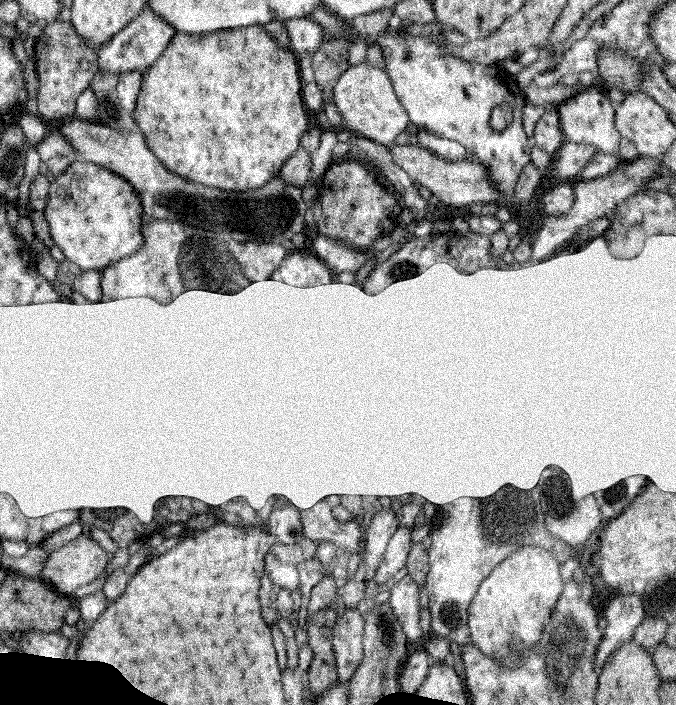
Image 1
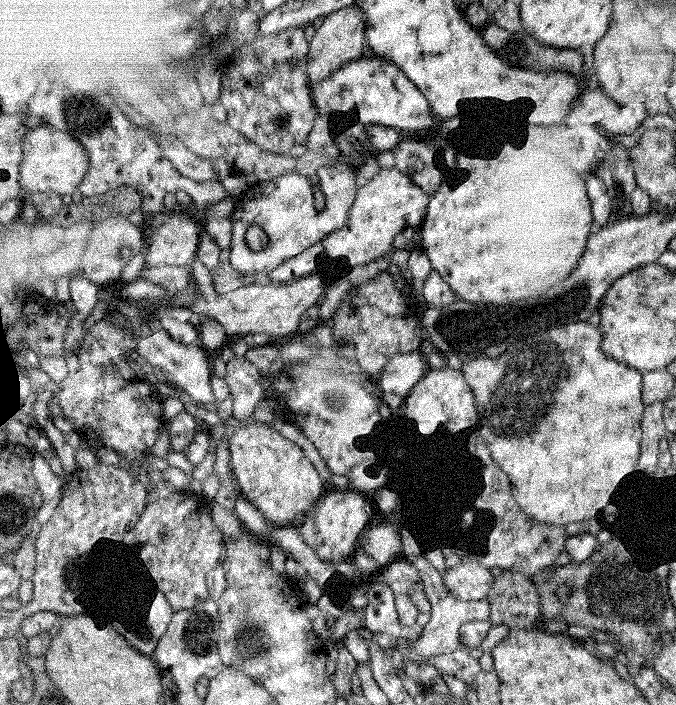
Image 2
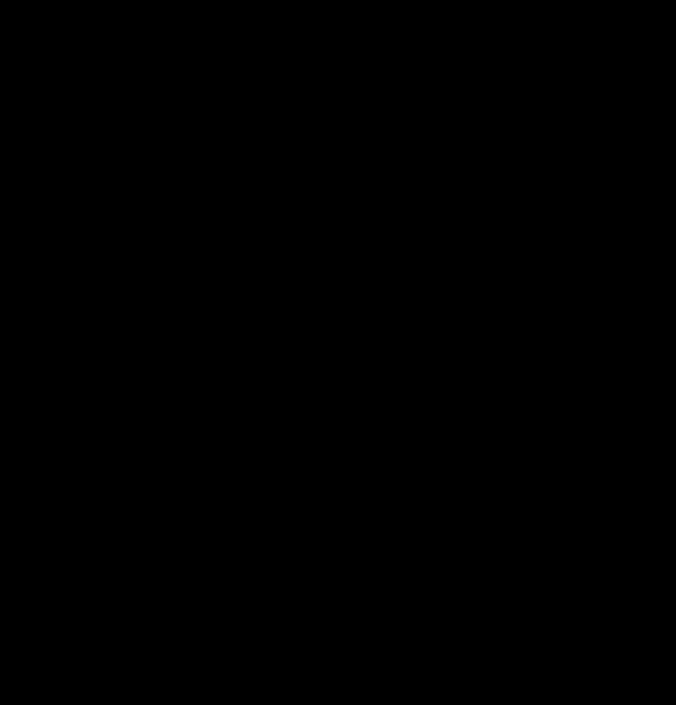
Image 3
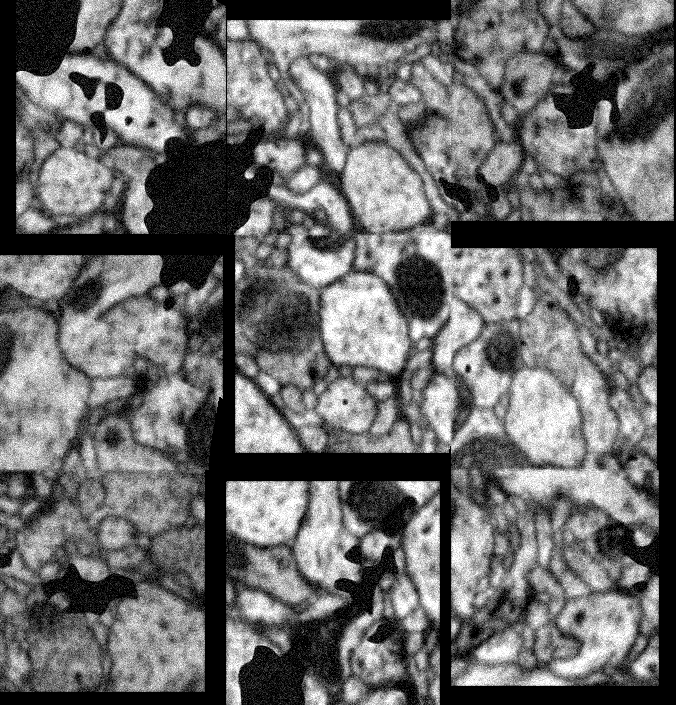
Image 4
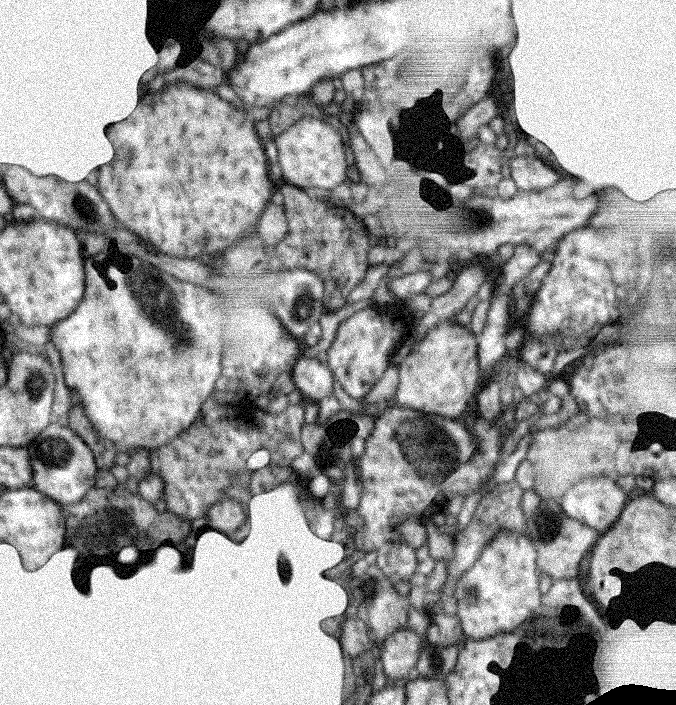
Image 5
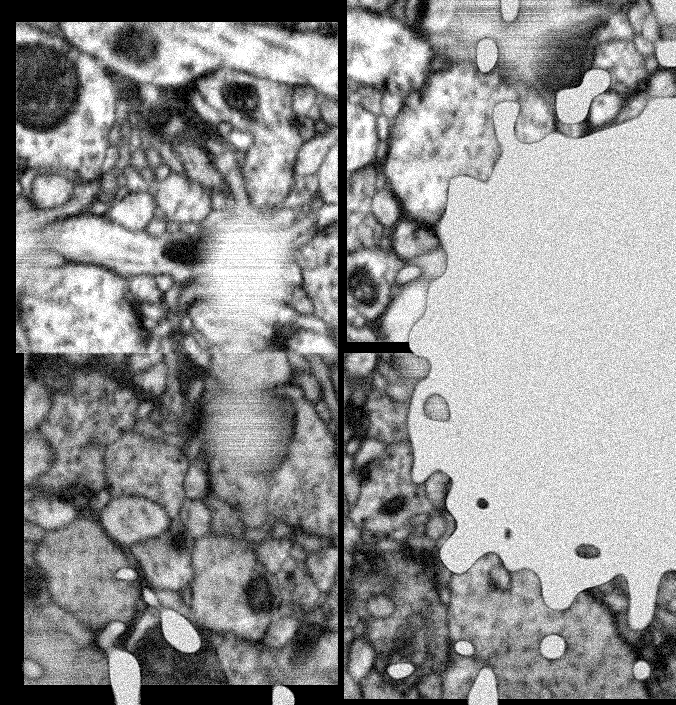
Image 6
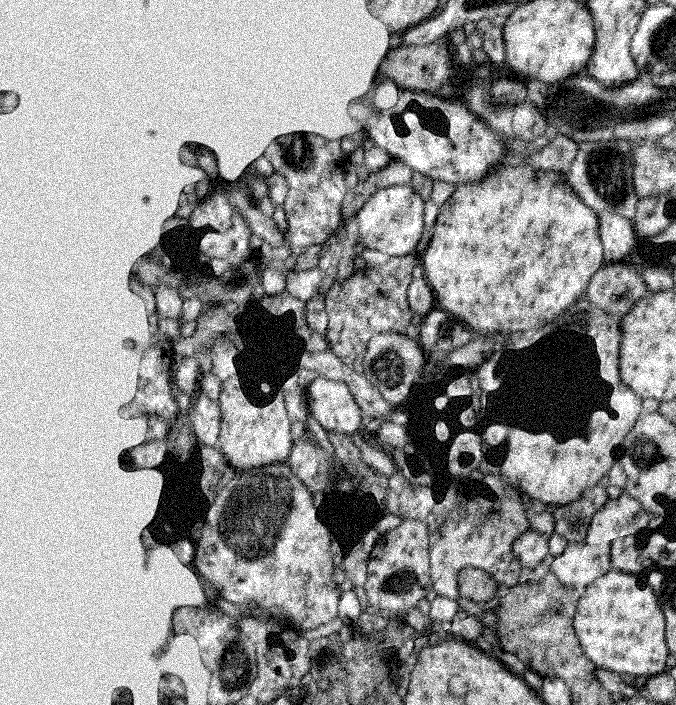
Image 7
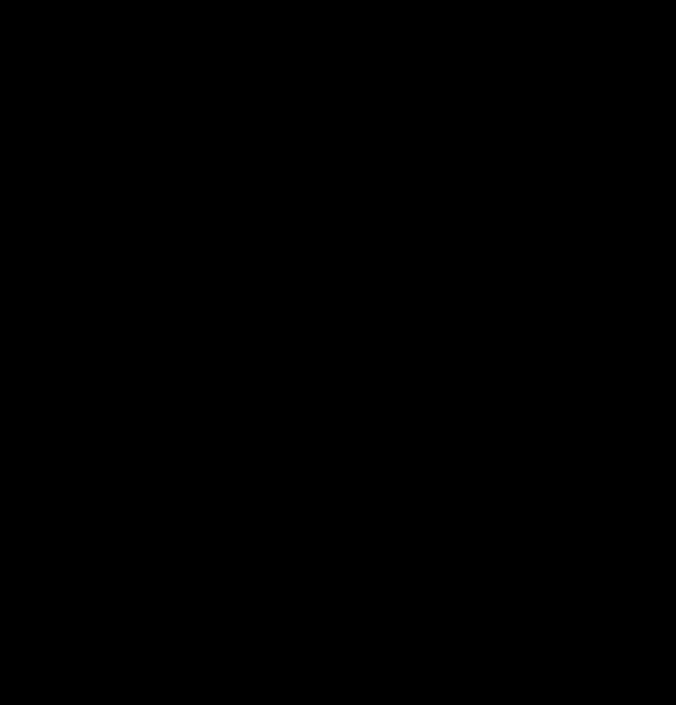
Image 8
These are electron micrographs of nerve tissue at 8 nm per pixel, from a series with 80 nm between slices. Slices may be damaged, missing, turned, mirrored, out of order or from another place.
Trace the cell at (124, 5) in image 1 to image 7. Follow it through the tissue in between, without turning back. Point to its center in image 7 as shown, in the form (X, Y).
(617, 4)

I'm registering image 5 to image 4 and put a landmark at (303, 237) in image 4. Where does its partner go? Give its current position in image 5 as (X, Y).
(77, 456)

